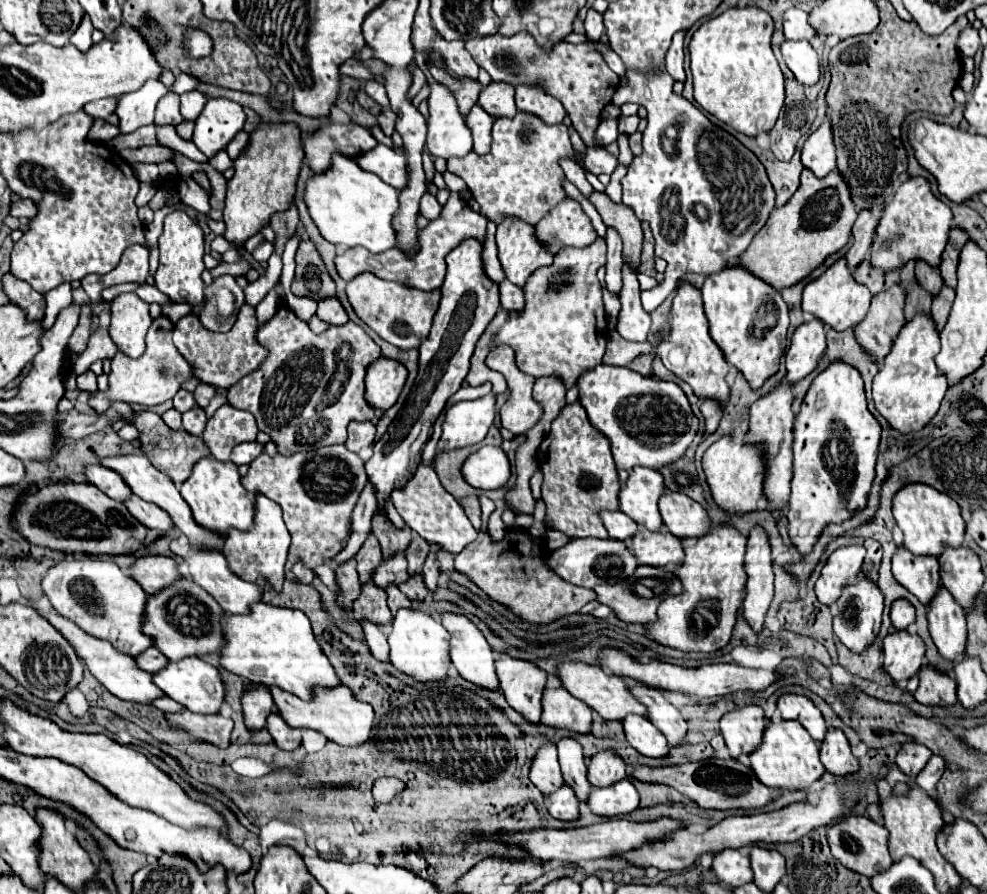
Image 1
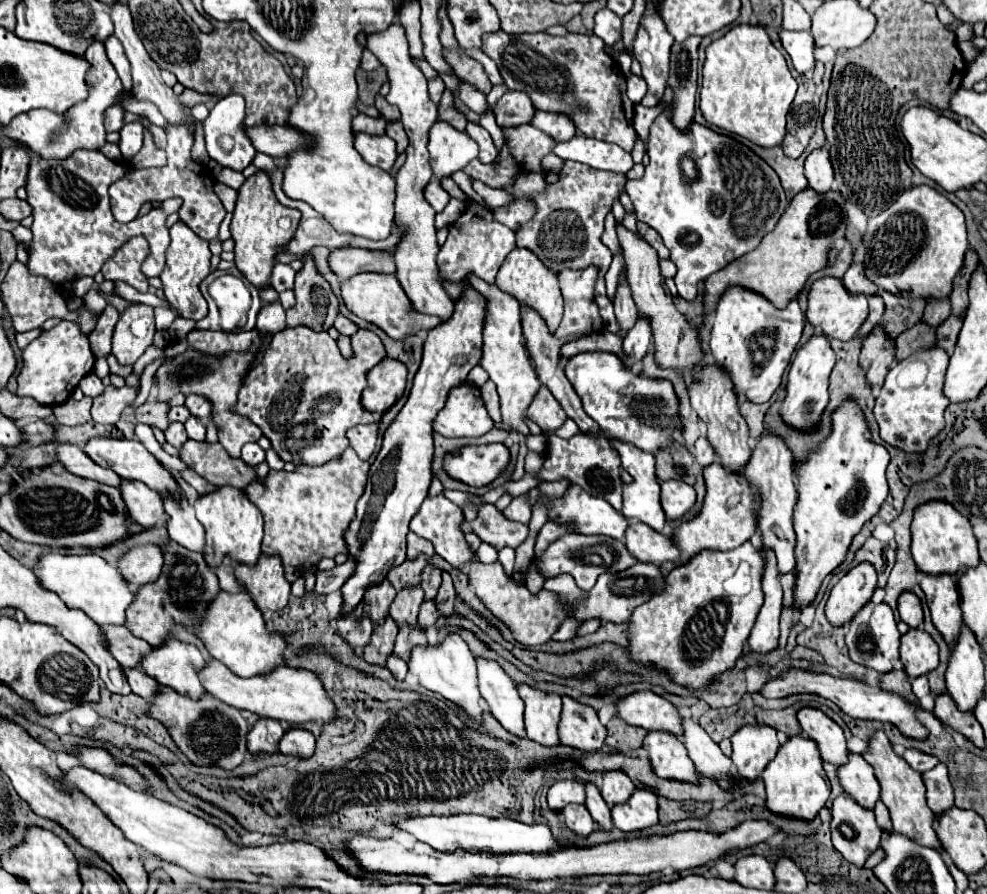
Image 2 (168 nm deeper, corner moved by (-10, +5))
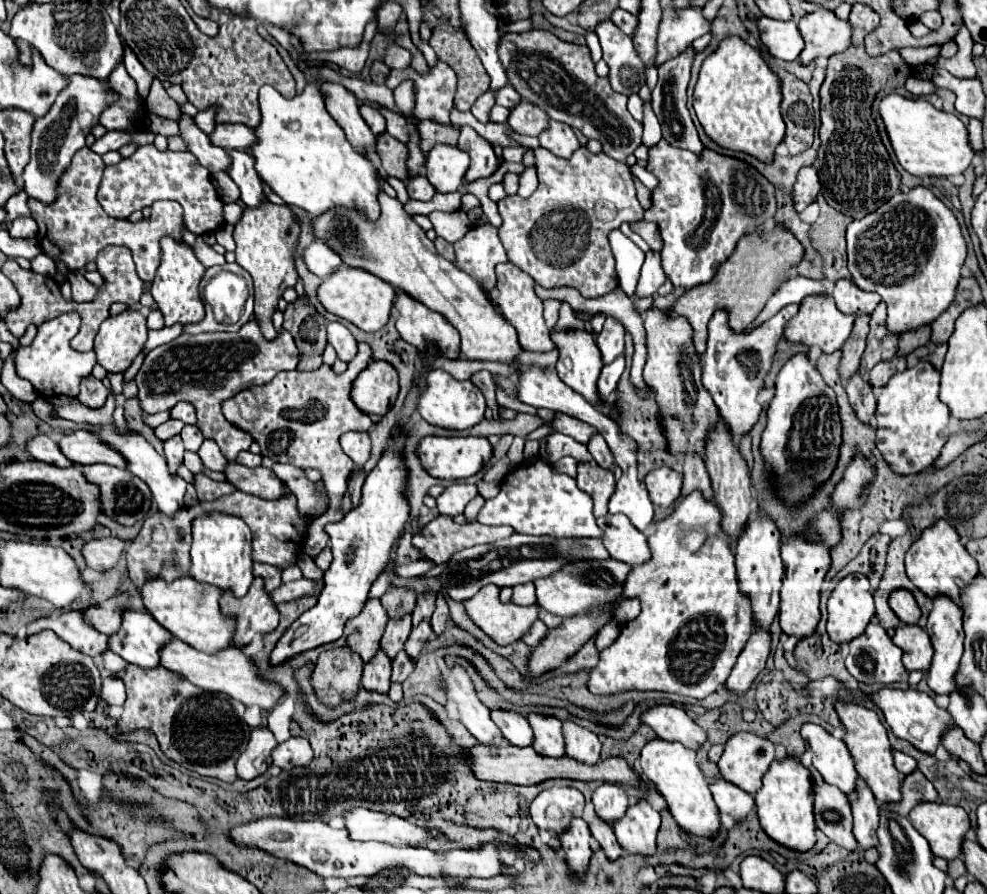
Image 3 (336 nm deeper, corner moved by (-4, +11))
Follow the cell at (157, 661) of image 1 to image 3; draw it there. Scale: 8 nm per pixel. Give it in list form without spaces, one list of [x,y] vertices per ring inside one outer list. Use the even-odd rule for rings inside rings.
[[[79,609],[59,613],[57,617],[41,617],[27,625],[27,633],[35,633],[39,629],[55,631],[63,641],[91,657],[101,657],[109,649],[109,635],[99,633],[89,621],[85,623],[85,615]]]

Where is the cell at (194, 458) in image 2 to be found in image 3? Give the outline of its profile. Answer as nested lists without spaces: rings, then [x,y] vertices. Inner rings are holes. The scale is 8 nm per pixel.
[[[231,461],[225,465],[225,477],[229,483],[233,483],[235,489],[245,491],[245,493],[253,493],[257,497],[265,497],[265,499],[275,499],[275,495],[279,495],[283,491],[281,487],[281,479],[265,467],[245,467],[237,461]]]

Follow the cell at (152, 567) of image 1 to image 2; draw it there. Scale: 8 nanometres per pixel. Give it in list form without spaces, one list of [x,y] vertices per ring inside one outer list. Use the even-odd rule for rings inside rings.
[[[135,545],[119,561],[121,577],[133,585],[145,585],[159,577],[163,567],[163,553],[157,545]]]

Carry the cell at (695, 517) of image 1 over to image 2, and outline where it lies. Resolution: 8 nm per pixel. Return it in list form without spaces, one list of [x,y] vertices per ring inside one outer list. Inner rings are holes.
[[[665,481],[661,485],[661,507],[669,521],[683,517],[695,503],[695,489],[683,481]]]

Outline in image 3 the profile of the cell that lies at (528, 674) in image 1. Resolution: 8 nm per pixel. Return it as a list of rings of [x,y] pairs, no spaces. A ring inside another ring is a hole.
[[[529,713],[527,721],[533,729],[533,749],[539,751],[539,755],[547,755],[547,757],[565,755],[561,721],[557,717],[541,715],[541,713]]]

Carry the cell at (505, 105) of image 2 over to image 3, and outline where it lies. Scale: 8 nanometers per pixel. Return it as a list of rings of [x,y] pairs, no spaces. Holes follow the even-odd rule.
[[[521,99],[511,111],[509,111],[509,117],[507,117],[507,125],[519,133],[519,135],[533,135],[537,137],[543,129],[545,129],[545,123],[549,121],[549,117],[533,103]]]

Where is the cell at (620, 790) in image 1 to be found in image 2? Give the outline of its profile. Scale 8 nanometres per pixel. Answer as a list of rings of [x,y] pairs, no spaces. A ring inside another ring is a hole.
[[[635,789],[627,803],[611,809],[611,817],[615,827],[625,833],[649,829],[657,825],[657,795],[647,789]]]

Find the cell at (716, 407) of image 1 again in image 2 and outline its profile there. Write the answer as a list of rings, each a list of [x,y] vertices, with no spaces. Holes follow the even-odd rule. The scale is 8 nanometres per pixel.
[[[699,437],[697,443],[695,443],[695,461],[701,465],[701,469],[705,469],[707,465],[717,461],[715,451],[711,451],[711,445],[705,437]]]

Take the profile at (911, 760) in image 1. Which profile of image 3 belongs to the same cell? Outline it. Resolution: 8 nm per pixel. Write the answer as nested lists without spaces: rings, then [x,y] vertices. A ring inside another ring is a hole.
[[[895,751],[895,767],[897,767],[901,773],[909,775],[911,771],[917,769],[917,761],[911,759],[909,755],[905,755],[903,751]]]

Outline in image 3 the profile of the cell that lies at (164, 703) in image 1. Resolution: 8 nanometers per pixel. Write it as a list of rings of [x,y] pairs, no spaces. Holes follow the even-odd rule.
[[[107,651],[105,655],[103,655],[103,665],[105,665],[105,669],[107,669],[107,673],[121,673],[123,671],[123,667],[127,669],[127,661],[123,659],[123,657],[119,657],[117,653],[113,653],[113,651]]]

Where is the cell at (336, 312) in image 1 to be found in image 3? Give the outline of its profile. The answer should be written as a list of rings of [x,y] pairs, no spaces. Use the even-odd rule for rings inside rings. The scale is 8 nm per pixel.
[[[339,321],[329,323],[327,325],[327,337],[329,337],[329,343],[335,347],[339,359],[343,359],[343,361],[353,359],[353,351],[357,351],[357,341],[345,325],[341,325]]]

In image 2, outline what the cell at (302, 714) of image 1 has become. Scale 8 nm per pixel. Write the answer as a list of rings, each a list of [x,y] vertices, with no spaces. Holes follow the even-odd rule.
[[[209,659],[199,669],[199,681],[207,693],[225,701],[231,707],[251,711],[259,717],[285,721],[285,723],[305,723],[305,721],[331,721],[335,719],[335,707],[327,697],[319,677],[311,671],[289,669],[279,665],[275,673],[267,673],[267,677],[247,677],[241,679],[231,673],[223,663]]]

